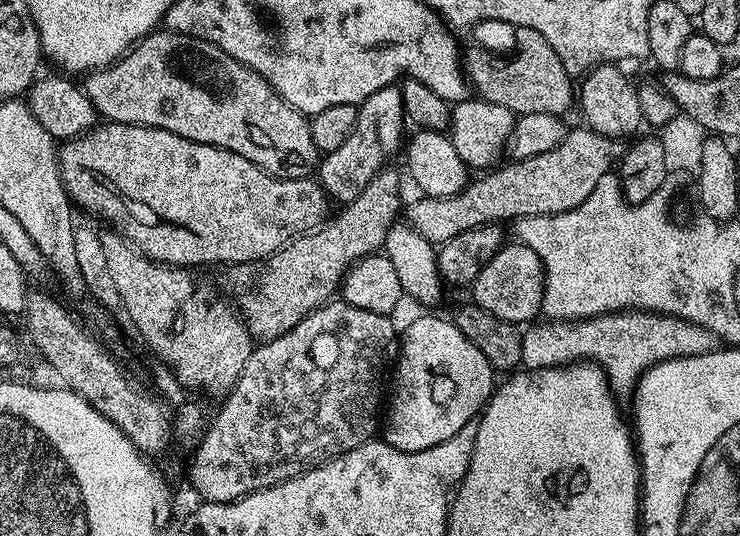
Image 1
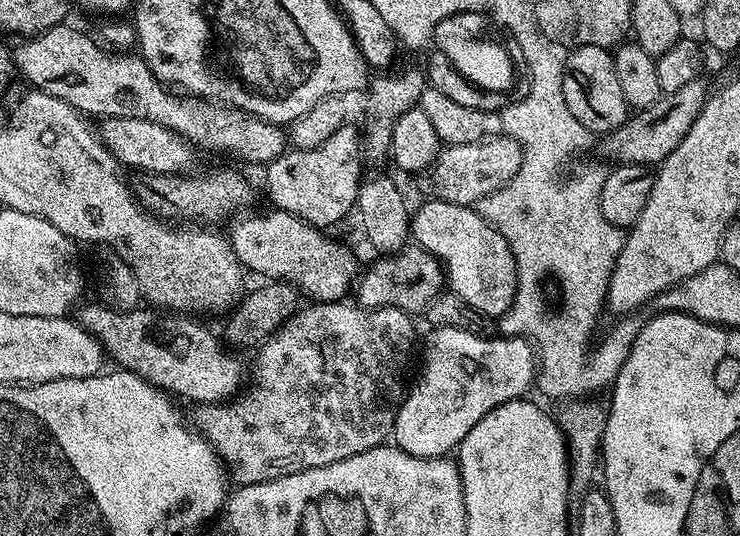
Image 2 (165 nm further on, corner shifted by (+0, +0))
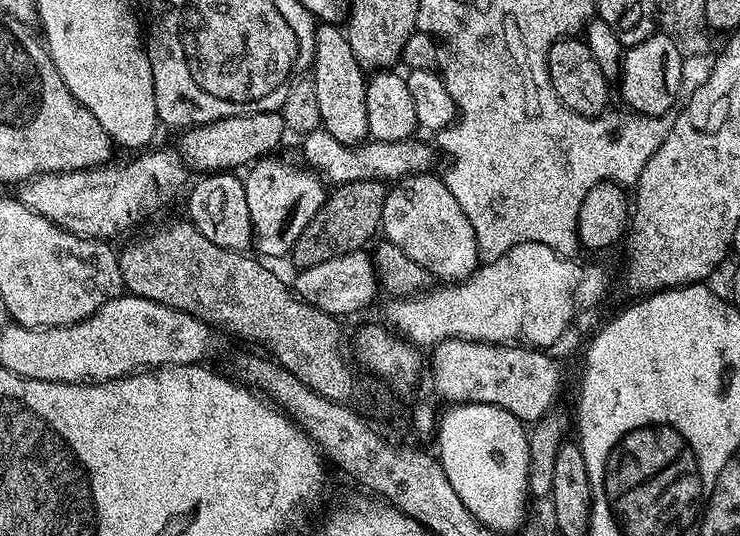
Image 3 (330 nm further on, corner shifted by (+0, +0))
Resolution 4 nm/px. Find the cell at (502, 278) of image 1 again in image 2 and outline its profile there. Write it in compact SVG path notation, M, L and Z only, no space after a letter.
M428 198L425 201L417 212L415 209L411 213L411 239L419 247L436 256L444 268L444 278L450 291L458 294L458 298L466 298L466 302L470 302L470 306L474 306L474 310L481 312L485 318L499 318L516 297L516 263L506 238L502 238L502 234L498 234L498 230L494 230L490 222L483 220L475 207L458 206L454 202L435 198Z

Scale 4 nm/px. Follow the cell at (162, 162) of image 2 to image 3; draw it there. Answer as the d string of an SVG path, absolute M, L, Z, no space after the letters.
M262 112L258 116L221 121L219 124L212 124L193 132L196 133L186 137L180 144L179 151L182 153L184 164L189 169L197 168L200 172L228 172L231 168L247 169L271 157L274 153L272 151L279 146L280 139L286 136L286 125L283 115Z

